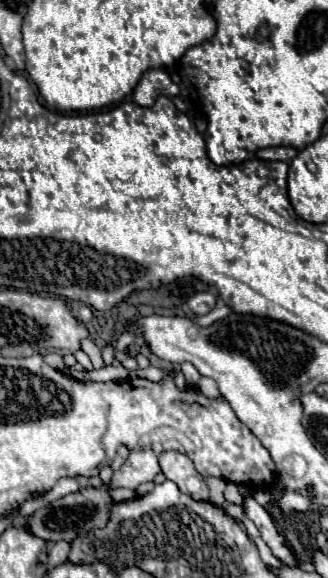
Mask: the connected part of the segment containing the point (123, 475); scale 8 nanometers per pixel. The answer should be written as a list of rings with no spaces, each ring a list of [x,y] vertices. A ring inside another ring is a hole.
[[[151,449],[131,451],[123,467],[113,473],[113,481],[109,487],[137,489],[137,485],[153,481],[157,473],[161,473],[161,467],[159,467],[157,455]]]

